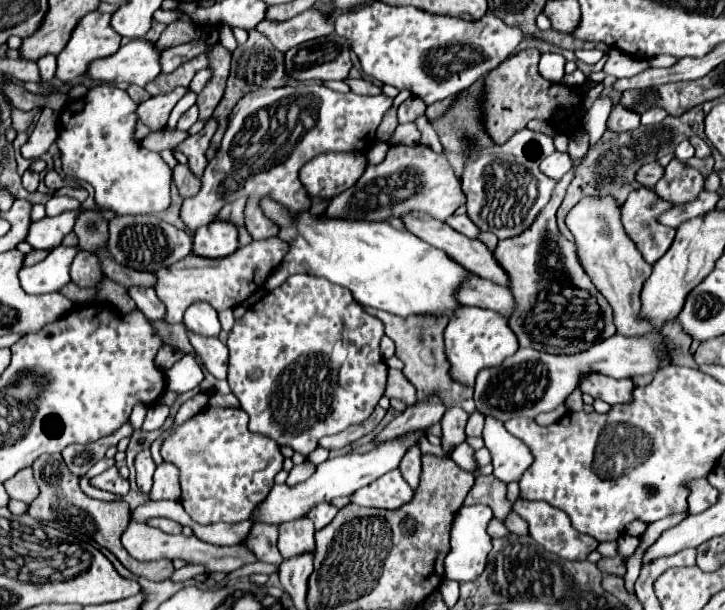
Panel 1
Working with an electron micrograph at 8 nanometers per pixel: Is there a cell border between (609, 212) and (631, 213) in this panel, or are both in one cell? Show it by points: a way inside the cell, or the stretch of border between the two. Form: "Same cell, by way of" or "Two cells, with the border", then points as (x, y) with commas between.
Two cells, with the border (620, 206), (622, 226), (626, 230), (626, 234), (634, 242), (635, 247), (642, 254), (642, 258), (648, 264), (653, 265)

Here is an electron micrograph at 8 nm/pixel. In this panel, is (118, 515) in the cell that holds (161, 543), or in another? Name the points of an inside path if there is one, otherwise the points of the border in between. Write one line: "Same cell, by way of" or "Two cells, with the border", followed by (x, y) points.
Two cells, with the border (132, 519), (121, 537), (124, 548), (134, 558), (141, 561), (163, 559), (172, 561)

